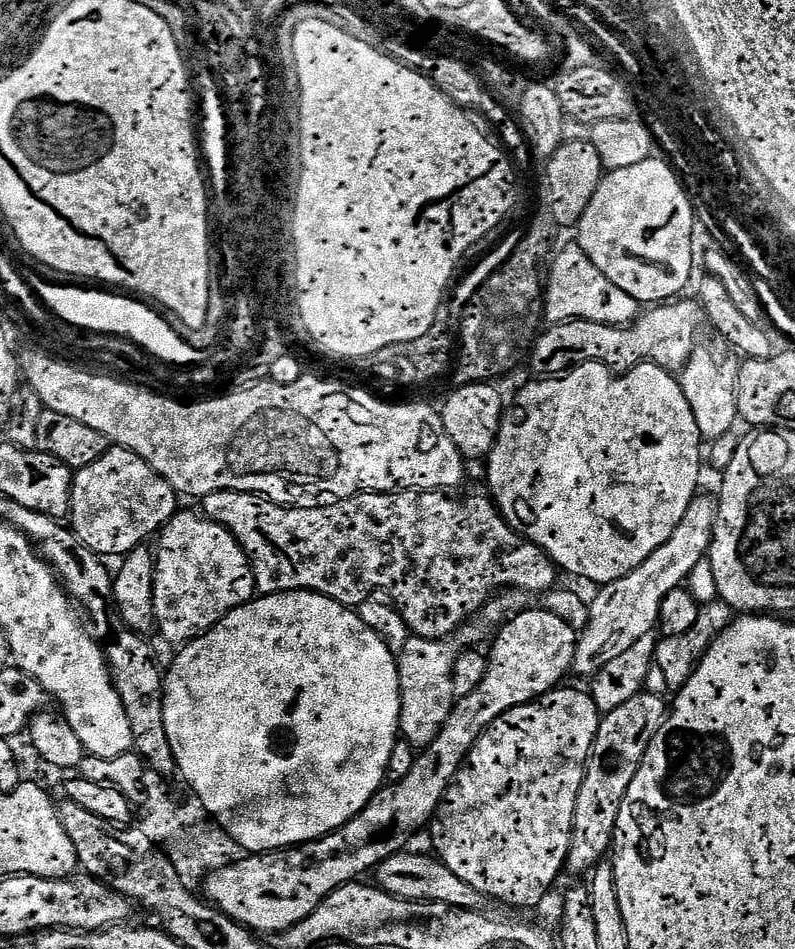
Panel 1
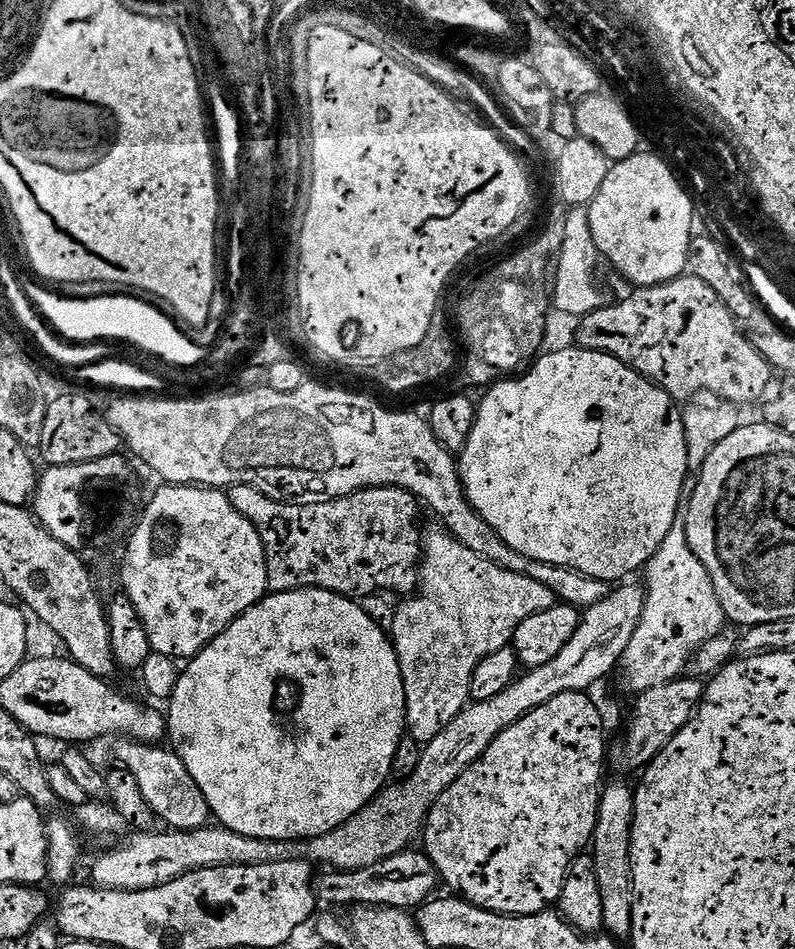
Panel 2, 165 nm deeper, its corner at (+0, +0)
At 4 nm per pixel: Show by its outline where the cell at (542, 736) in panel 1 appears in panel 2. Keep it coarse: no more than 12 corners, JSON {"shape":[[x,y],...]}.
{"shape":[[584,690],[498,733],[423,827],[443,883],[555,905],[606,764]]}

